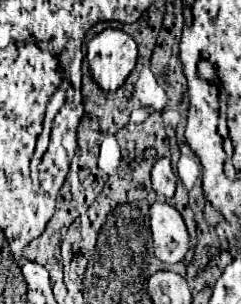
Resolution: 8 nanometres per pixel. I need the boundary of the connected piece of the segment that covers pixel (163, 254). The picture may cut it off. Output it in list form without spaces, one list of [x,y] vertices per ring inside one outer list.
[[[158,200],[150,208],[154,254],[164,264],[180,262],[188,252],[188,230],[176,208]]]

